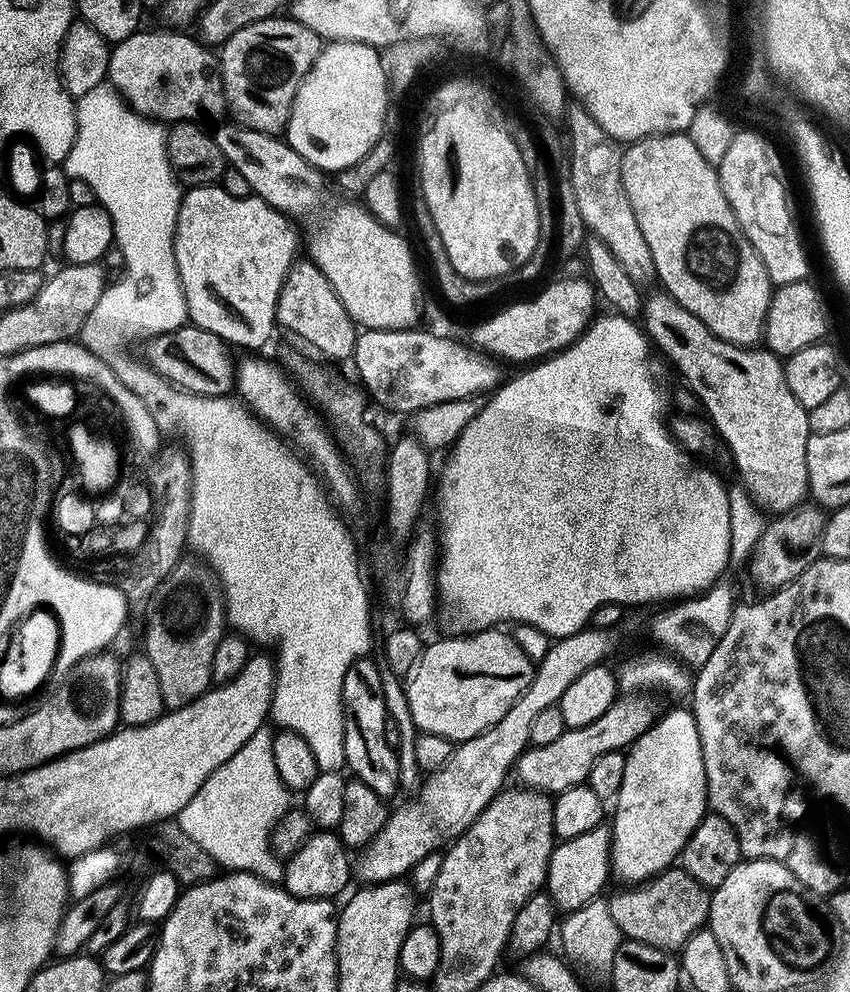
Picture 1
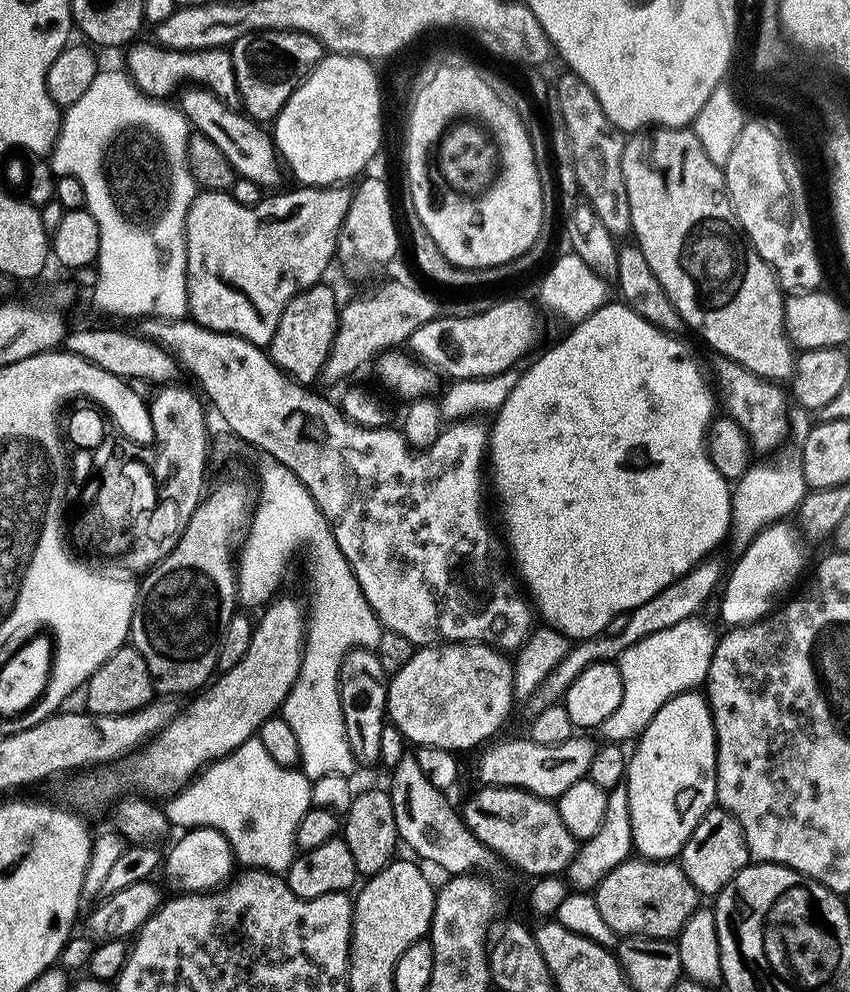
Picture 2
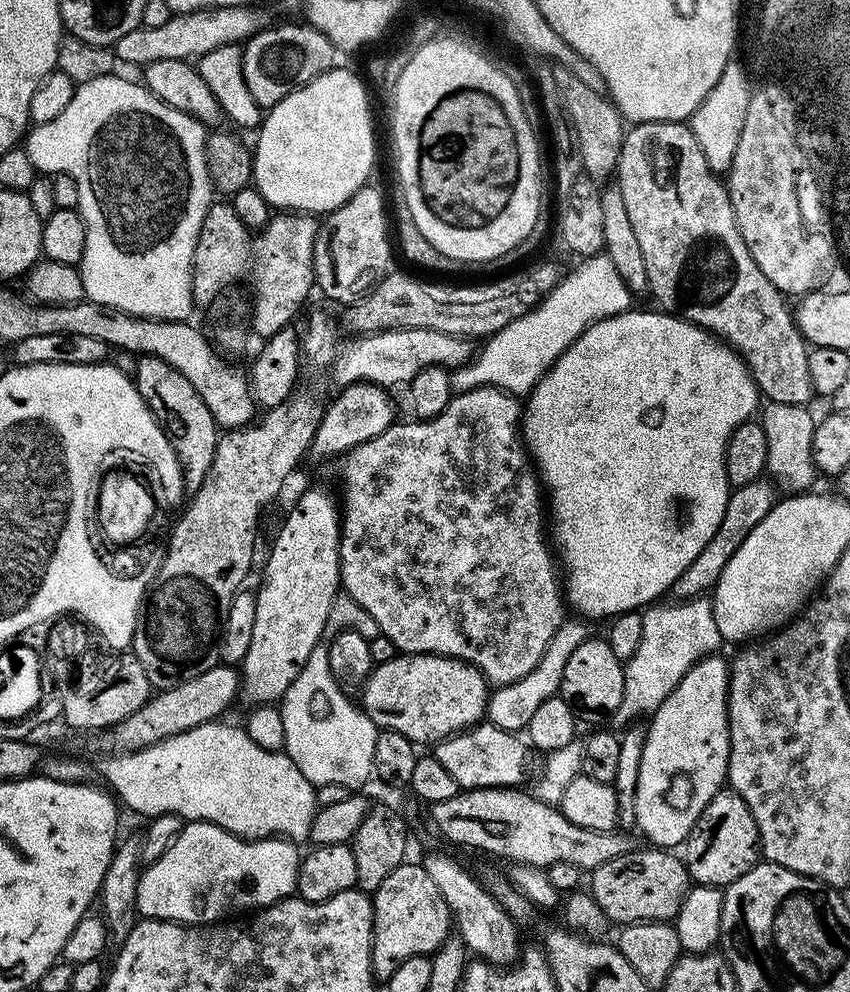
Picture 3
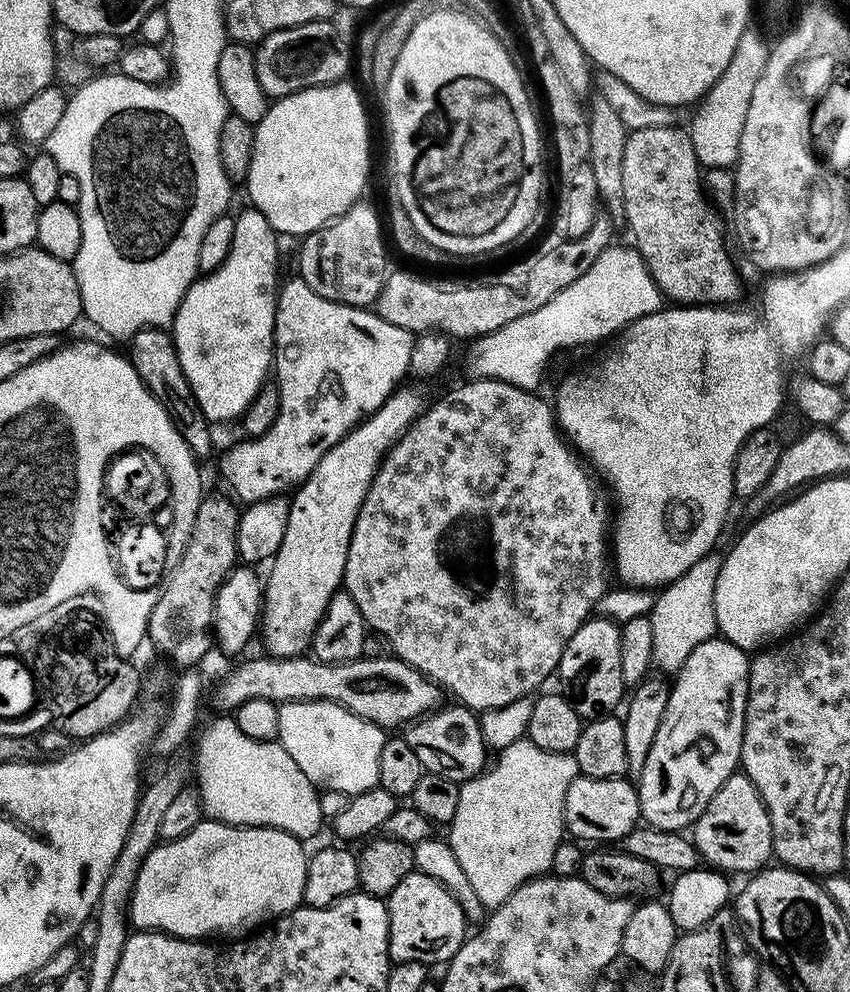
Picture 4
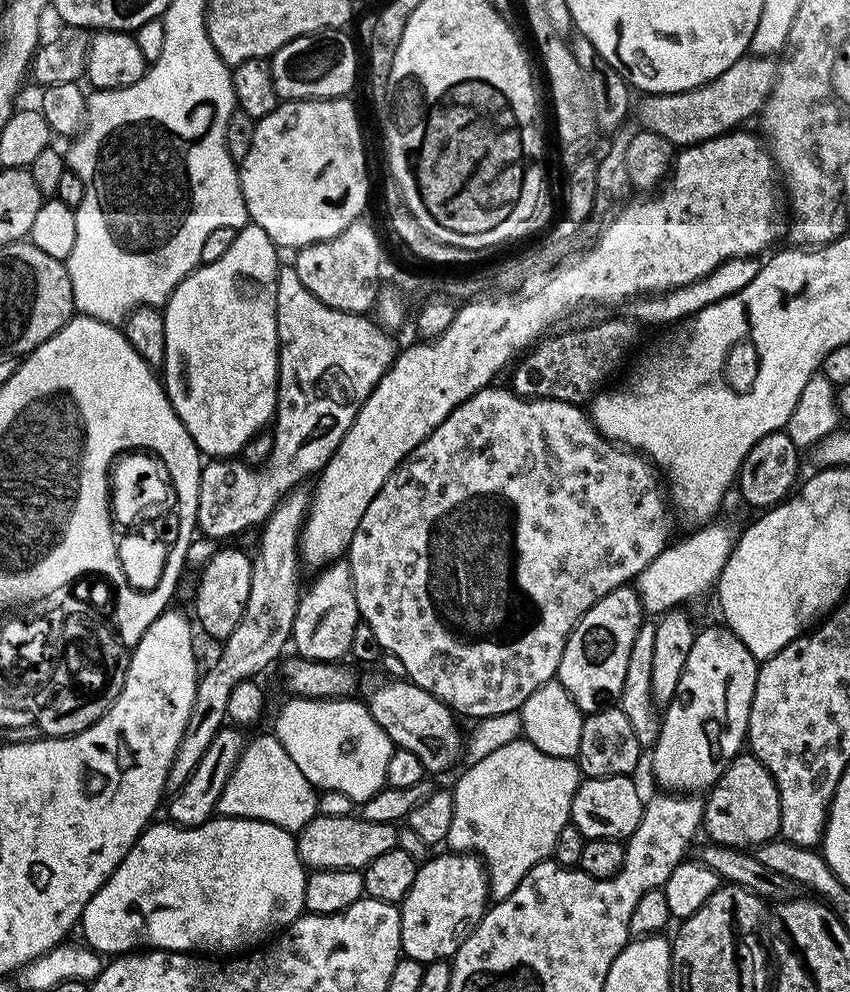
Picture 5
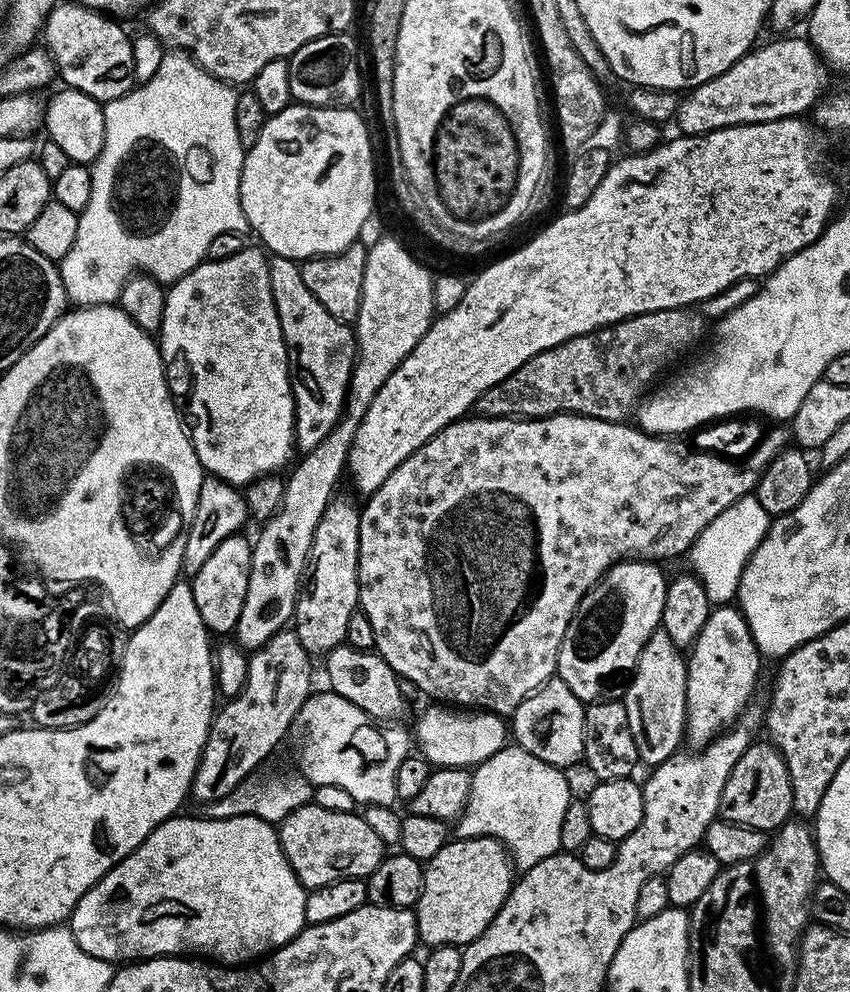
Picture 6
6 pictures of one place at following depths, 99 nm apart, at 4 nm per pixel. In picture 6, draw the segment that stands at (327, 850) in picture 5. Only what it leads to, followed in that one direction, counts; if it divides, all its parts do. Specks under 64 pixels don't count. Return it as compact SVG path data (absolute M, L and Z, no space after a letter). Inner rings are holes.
M314 802L301 806L279 821L280 845L298 878L306 890L326 886L330 882L364 880L379 866L386 855L382 839L356 812L322 810Z

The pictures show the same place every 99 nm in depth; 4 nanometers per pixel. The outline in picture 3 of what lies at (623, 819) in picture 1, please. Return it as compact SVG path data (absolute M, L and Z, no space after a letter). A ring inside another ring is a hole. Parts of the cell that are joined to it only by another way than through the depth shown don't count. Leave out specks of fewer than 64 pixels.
M720 654L707 655L693 665L675 690L651 713L652 725L647 725L646 742L642 746L642 766L638 766L635 822L635 827L640 828L639 835L644 835L649 845L665 850L683 845L710 798L714 798L714 794L725 787L730 758L729 667L729 661L723 660Z

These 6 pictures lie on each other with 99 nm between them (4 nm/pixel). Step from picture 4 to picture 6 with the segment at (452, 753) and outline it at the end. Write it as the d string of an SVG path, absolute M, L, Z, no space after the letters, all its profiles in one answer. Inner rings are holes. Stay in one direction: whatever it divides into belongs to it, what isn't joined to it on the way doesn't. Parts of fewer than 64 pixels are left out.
M348 643L339 644L323 657L324 672L328 675L327 687L337 692L346 702L354 702L373 721L396 722L404 712L404 692L396 671L380 657L380 653L356 652Z

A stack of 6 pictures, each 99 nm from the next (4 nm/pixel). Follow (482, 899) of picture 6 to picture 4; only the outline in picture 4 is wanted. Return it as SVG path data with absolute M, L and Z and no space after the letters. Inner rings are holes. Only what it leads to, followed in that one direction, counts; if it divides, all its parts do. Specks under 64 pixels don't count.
M413 870L394 886L394 890L386 898L388 906L388 954L395 963L422 962L429 966L443 965L452 960L454 954L464 944L470 932L470 921L464 915L462 906L442 884L440 880L428 877L426 874Z

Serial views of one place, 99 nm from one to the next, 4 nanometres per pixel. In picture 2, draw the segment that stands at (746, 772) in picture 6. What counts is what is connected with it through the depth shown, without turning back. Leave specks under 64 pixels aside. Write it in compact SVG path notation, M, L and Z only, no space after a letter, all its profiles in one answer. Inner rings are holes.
M712 807L700 819L698 826L694 826L690 838L680 852L678 863L697 892L708 898L715 897L716 893L722 891L750 863L742 826L738 826L738 822L725 808Z

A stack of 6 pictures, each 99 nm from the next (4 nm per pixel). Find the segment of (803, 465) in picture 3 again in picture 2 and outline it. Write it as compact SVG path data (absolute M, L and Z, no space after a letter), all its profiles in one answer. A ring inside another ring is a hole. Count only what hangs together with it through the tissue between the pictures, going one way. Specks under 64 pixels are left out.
M793 405L788 411L789 435L796 440L796 445L789 443L773 458L766 458L764 462L753 463L747 471L735 481L731 489L730 543L735 555L743 553L752 540L765 527L783 521L799 509L801 502L808 493L805 482L804 467L801 466L802 444L808 437L812 425L809 409L800 405Z

